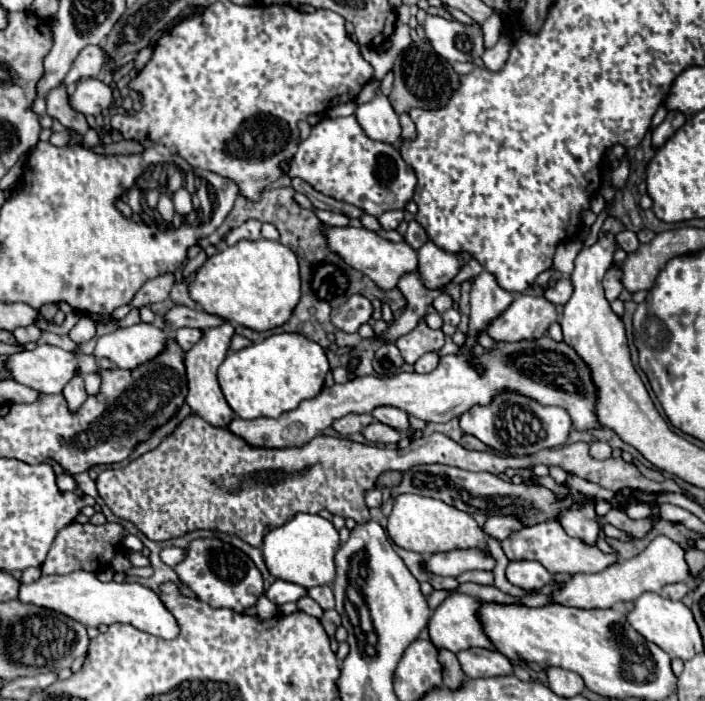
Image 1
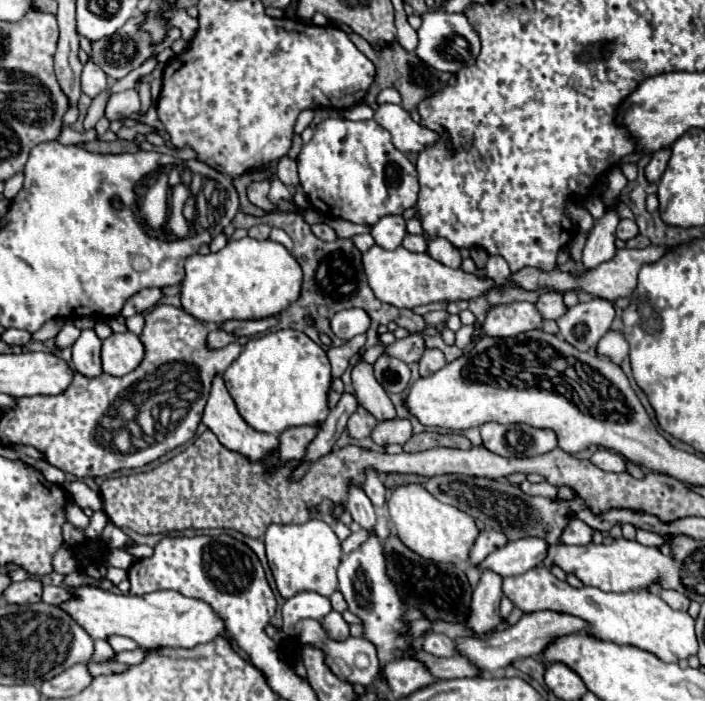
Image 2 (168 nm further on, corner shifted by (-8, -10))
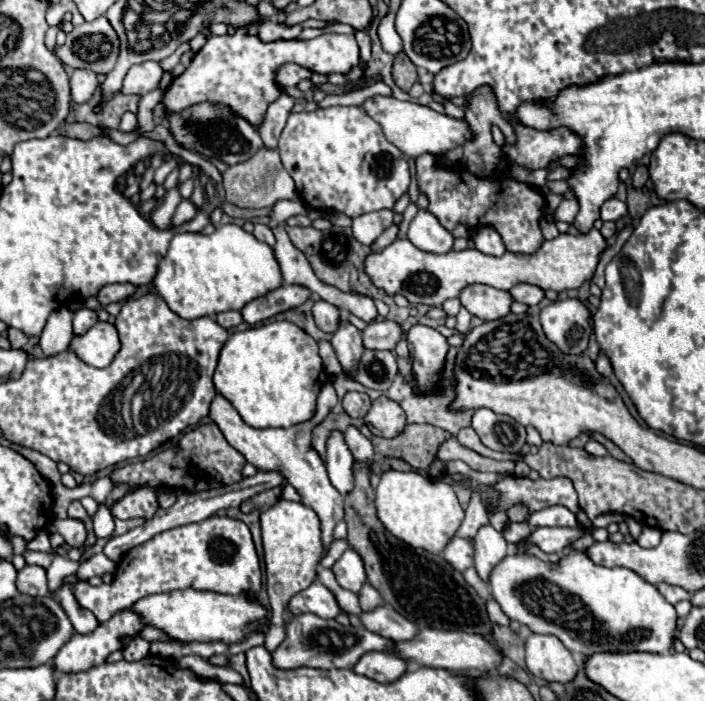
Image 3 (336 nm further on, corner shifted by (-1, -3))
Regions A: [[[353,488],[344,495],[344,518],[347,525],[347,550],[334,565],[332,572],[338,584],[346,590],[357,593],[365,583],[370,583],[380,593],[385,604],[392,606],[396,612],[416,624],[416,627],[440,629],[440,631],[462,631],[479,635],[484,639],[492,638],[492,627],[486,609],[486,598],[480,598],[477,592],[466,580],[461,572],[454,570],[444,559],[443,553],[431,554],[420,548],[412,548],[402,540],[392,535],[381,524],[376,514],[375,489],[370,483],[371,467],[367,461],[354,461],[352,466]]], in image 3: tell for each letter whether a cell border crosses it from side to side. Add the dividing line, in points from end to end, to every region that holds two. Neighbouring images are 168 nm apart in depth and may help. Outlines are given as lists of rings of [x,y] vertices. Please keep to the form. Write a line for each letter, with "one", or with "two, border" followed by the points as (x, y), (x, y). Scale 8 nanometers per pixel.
A: two, border (348, 547), (357, 554), (363, 563), (367, 582)

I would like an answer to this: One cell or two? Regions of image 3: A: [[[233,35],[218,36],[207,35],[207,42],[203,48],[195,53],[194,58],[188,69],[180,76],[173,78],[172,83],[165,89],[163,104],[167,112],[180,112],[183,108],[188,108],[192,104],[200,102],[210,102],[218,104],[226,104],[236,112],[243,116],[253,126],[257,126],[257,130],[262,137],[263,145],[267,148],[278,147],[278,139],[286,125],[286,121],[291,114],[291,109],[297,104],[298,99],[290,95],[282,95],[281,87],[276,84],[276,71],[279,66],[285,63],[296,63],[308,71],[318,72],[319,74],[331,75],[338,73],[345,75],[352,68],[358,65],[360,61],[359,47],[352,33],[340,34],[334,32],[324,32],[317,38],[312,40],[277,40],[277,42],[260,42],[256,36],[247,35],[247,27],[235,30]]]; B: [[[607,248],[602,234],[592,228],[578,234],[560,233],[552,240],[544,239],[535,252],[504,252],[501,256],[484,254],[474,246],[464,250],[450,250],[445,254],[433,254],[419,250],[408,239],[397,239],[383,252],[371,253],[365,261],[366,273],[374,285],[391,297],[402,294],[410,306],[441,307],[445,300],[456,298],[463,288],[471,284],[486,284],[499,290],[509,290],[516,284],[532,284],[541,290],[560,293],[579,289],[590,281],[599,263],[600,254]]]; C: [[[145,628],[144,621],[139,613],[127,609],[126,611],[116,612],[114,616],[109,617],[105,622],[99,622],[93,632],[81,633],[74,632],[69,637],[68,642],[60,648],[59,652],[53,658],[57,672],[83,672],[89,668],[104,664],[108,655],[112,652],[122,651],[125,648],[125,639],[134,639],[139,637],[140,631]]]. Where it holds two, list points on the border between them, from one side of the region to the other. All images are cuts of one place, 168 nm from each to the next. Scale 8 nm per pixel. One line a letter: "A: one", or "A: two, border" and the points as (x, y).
A: two, border (281, 95), (267, 106), (259, 127)
B: one
C: one

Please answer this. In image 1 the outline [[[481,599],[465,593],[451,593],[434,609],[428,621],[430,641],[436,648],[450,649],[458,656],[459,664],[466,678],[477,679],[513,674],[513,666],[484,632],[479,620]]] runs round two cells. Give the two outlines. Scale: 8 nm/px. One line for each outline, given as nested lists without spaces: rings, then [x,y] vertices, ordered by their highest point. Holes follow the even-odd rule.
[[[459,591],[451,593],[437,609],[432,611],[431,618],[428,621],[428,632],[432,645],[435,645],[436,648],[450,649],[456,655],[460,651],[471,648],[498,651],[493,641],[487,637],[479,620],[480,606],[482,606],[482,601],[477,597],[459,593]]]
[[[481,648],[460,651],[457,655],[466,678],[477,679],[513,674],[513,666],[501,652]]]

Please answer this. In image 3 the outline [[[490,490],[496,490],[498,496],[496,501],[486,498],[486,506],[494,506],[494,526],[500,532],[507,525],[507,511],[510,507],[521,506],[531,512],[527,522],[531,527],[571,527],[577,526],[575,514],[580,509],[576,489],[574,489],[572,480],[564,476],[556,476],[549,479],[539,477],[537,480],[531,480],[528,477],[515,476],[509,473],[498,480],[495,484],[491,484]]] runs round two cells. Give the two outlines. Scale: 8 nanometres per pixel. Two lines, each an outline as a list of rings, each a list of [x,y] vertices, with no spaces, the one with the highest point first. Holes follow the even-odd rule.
[[[509,473],[509,475],[504,476],[502,480],[491,484],[490,490],[496,490],[498,496],[496,496],[496,501],[490,500],[490,497],[486,498],[485,504],[487,507],[494,506],[494,526],[496,526],[500,532],[502,532],[505,525],[507,525],[507,511],[510,507],[525,507],[527,511],[533,513],[560,505],[568,508],[574,515],[581,510],[572,480],[564,476],[556,476],[549,479],[539,477],[537,480],[531,480],[528,477],[524,478],[515,476],[514,473]]]
[[[557,505],[543,511],[530,513],[527,522],[531,527],[571,527],[577,526],[579,523],[576,519],[576,516],[568,508]]]

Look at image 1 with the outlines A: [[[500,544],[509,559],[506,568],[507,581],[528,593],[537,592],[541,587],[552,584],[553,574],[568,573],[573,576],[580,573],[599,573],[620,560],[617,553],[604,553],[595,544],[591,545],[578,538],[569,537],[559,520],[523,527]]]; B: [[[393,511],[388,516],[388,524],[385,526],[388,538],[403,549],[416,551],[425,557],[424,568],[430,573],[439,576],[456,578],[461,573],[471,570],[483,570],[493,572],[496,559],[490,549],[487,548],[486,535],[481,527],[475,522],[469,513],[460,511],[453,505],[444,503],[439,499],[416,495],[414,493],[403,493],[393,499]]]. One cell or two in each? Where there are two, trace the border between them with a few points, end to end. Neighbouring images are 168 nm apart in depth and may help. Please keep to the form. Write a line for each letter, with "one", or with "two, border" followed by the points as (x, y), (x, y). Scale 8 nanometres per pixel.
A: two, border (509, 560), (538, 560), (552, 574)
B: two, border (486, 546), (484, 549), (478, 547), (456, 548), (444, 552), (434, 552), (425, 557)

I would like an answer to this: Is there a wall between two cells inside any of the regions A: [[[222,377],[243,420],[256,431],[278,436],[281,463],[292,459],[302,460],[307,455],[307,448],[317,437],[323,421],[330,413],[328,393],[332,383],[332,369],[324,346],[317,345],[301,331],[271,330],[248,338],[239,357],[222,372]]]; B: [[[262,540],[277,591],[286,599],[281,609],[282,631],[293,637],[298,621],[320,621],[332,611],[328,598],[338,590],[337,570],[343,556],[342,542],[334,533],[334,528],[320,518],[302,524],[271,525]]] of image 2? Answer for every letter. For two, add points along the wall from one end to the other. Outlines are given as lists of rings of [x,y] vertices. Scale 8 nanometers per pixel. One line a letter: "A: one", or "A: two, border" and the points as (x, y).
A: two, border (321, 424), (316, 422), (289, 426), (277, 435)
B: two, border (327, 598), (313, 590), (304, 590), (286, 599)

